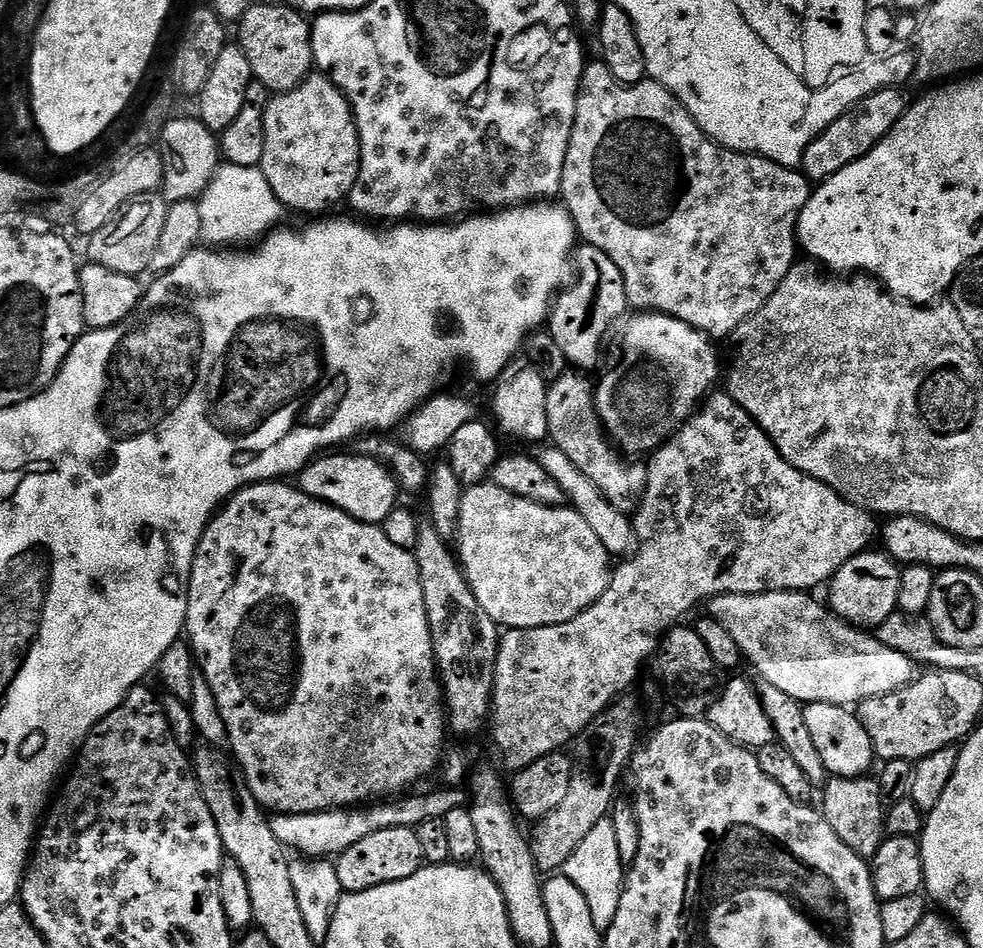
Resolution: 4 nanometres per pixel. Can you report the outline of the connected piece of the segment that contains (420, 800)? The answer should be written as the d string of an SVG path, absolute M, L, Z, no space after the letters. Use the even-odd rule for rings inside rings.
M448 786L443 790L445 792L428 792L425 796L404 794L391 802L376 802L371 805L372 812L360 812L364 810L329 810L302 814L282 812L273 815L268 825L270 830L274 830L274 838L278 838L278 842L285 850L301 852L304 855L301 857L304 858L335 858L350 850L350 846L362 842L362 838L369 834L378 834L378 830L417 828L422 822L443 821L444 816L450 814L450 810L465 807L460 800L465 804L469 803L470 796L467 791L456 786Z

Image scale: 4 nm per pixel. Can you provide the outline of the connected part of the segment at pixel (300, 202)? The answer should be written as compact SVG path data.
M310 74L294 90L273 95L264 111L264 129L266 151L262 153L259 169L266 174L270 190L274 190L285 209L324 214L339 200L347 201L360 173L360 139L352 107L332 80L323 74Z

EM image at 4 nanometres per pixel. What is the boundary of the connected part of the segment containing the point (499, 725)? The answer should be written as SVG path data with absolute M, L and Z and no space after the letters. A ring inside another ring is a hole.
M716 390L701 403L700 407L672 433L671 438L661 448L651 453L646 464L648 477L646 478L646 490L637 506L632 531L634 533L634 551L627 558L621 559L620 564L611 569L608 576L606 590L584 612L580 612L573 620L567 620L565 624L554 626L542 626L541 628L510 628L500 637L500 649L496 655L496 669L494 670L494 686L492 687L492 711L490 713L490 732L492 728L492 744L500 755L500 760L509 768L509 773L521 772L526 766L538 762L551 752L558 752L568 747L575 741L577 736L602 714L602 710L609 708L613 700L625 695L628 688L640 676L640 667L655 657L656 650L660 646L660 637L673 627L696 603L707 602L714 596L726 594L762 594L763 592L806 592L811 593L812 588L827 585L832 575L850 558L854 558L859 552L865 551L872 539L878 536L878 520L871 512L864 508L854 506L846 502L830 486L802 474L790 462L780 457L779 450L774 446L772 439L756 425L734 402L734 398L727 391Z

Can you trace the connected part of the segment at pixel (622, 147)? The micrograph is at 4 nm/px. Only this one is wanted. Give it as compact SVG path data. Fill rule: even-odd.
M599 58L593 60L593 64L592 61L585 63L584 73L580 79L574 130L570 134L570 146L566 150L566 166L562 170L560 196L563 207L572 215L579 239L602 250L602 254L606 254L610 262L618 266L618 270L622 272L622 282L626 286L626 298L633 309L659 312L662 316L681 320L709 338L731 337L732 331L742 326L742 322L746 322L750 314L766 306L774 290L782 286L782 278L786 278L786 274L790 274L790 270L797 263L796 227L810 195L810 182L803 171L775 164L766 157L751 152L732 152L720 144L715 144L700 129L698 122L694 122L692 115L682 106L682 102L678 102L678 98L670 94L670 90L666 90L651 78L645 78L641 84L619 84L603 60Z

